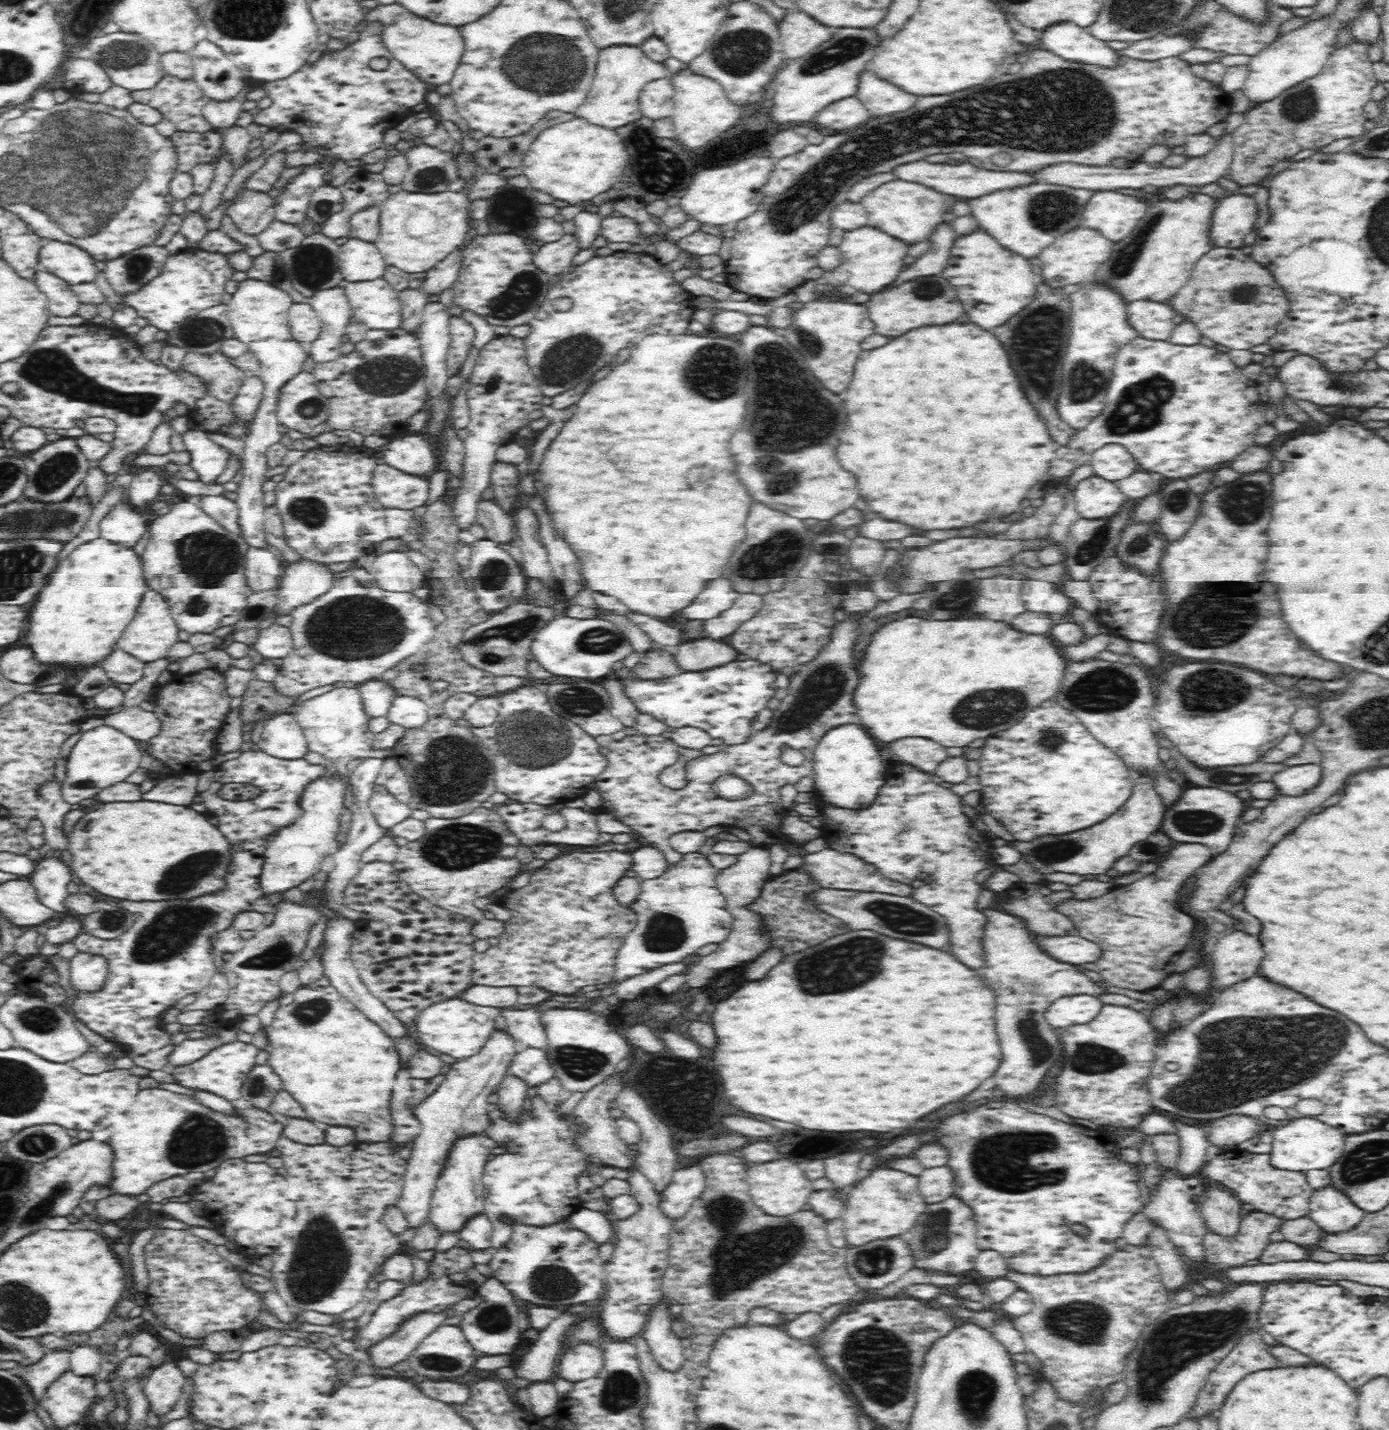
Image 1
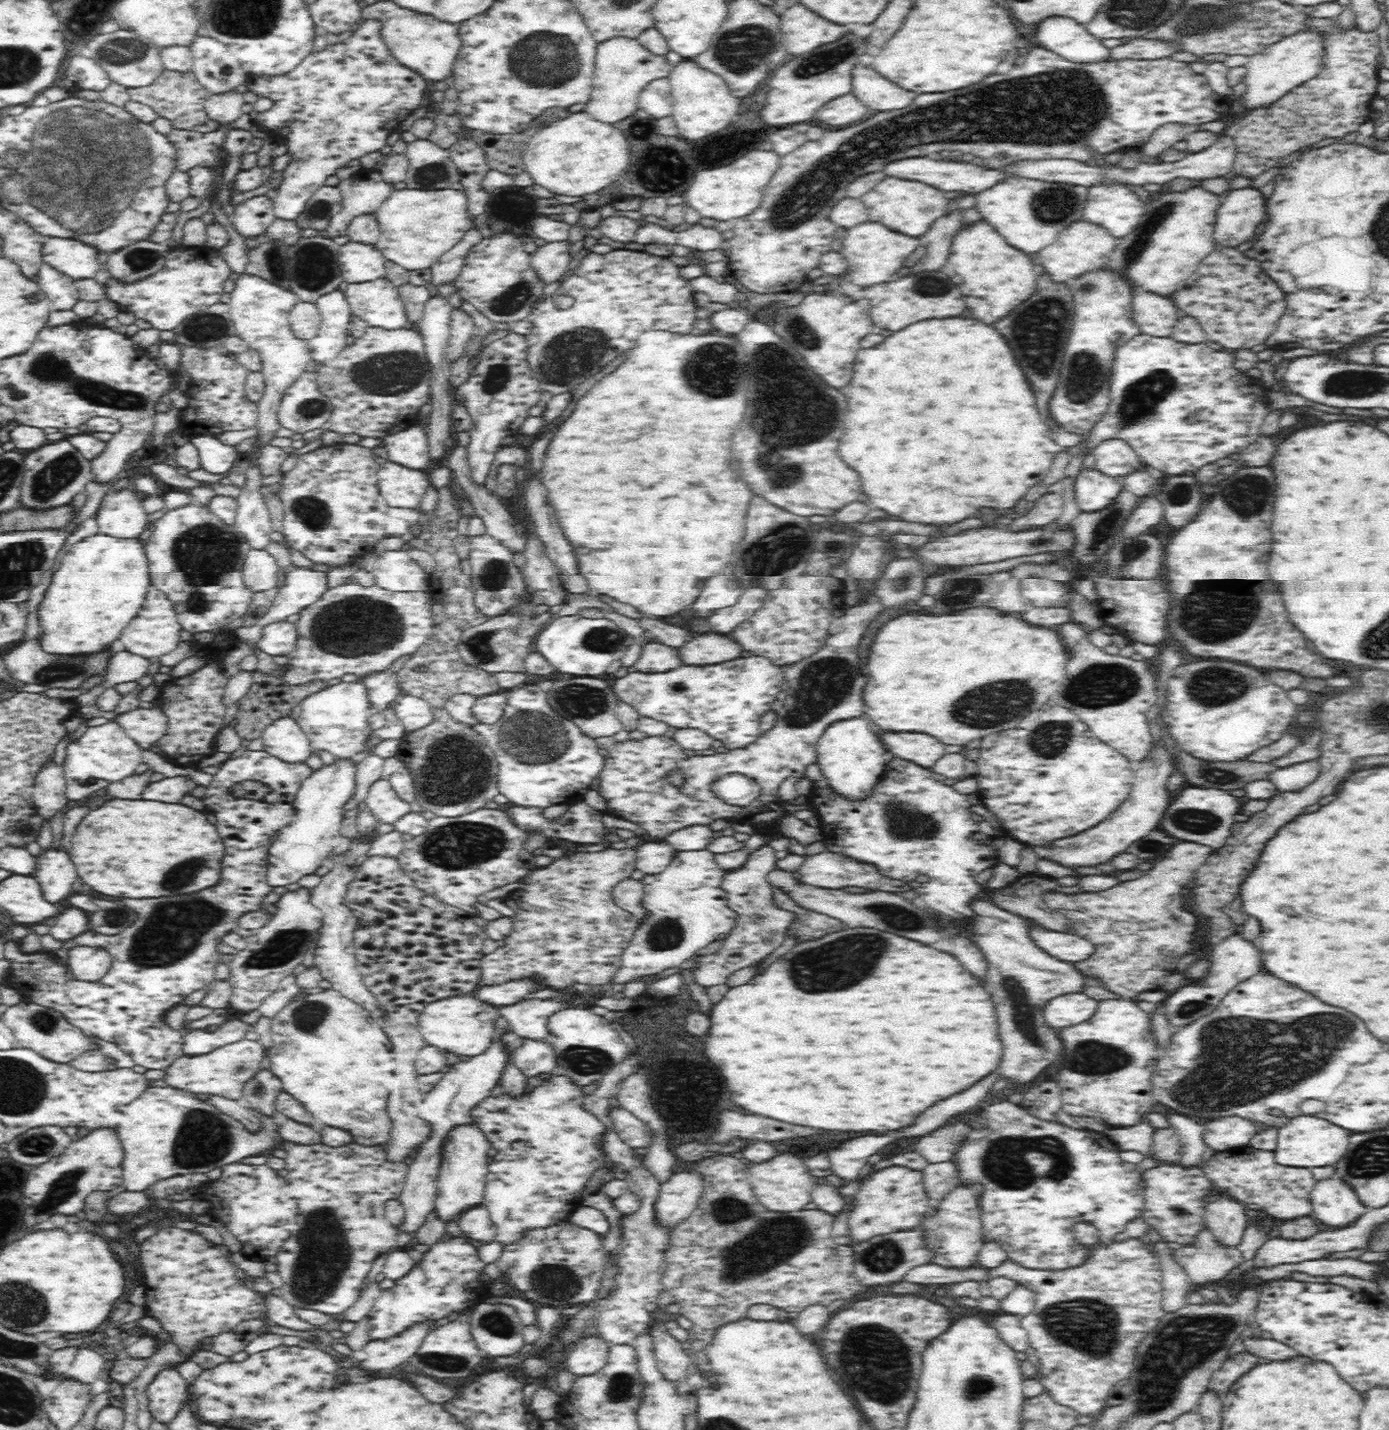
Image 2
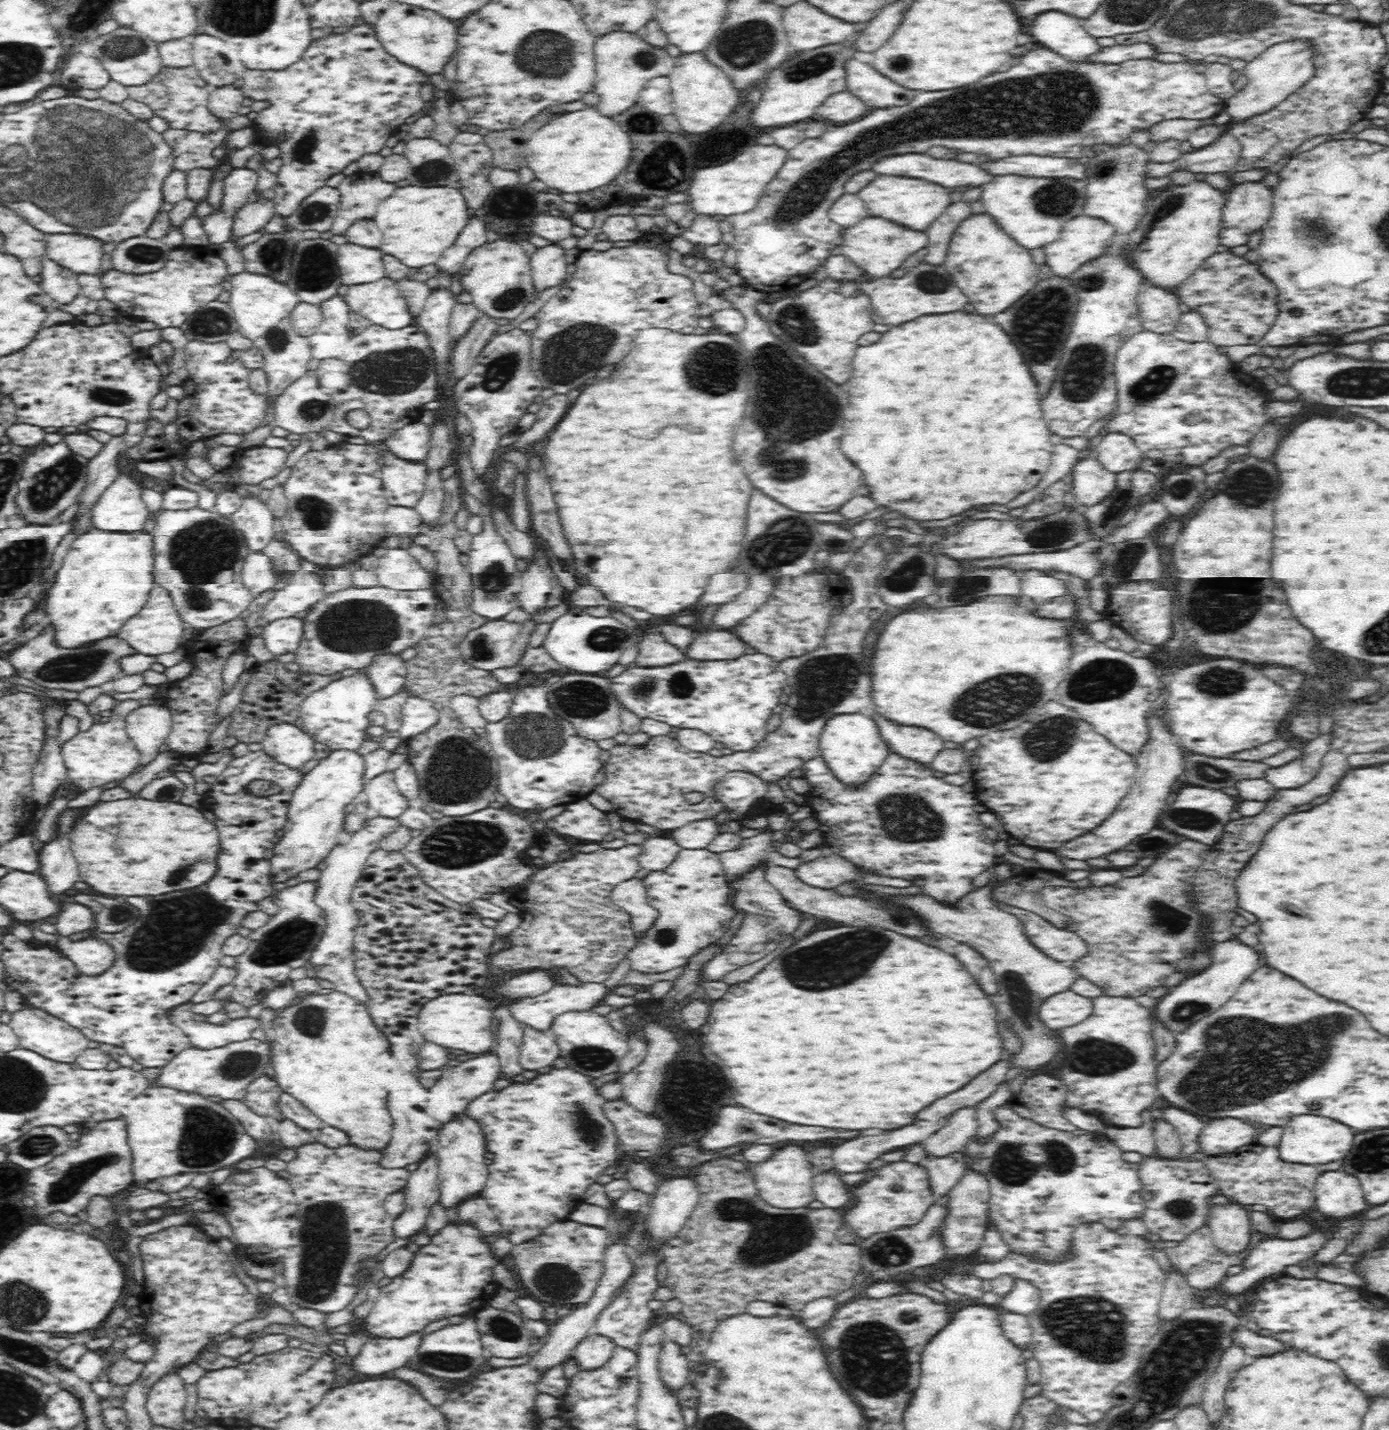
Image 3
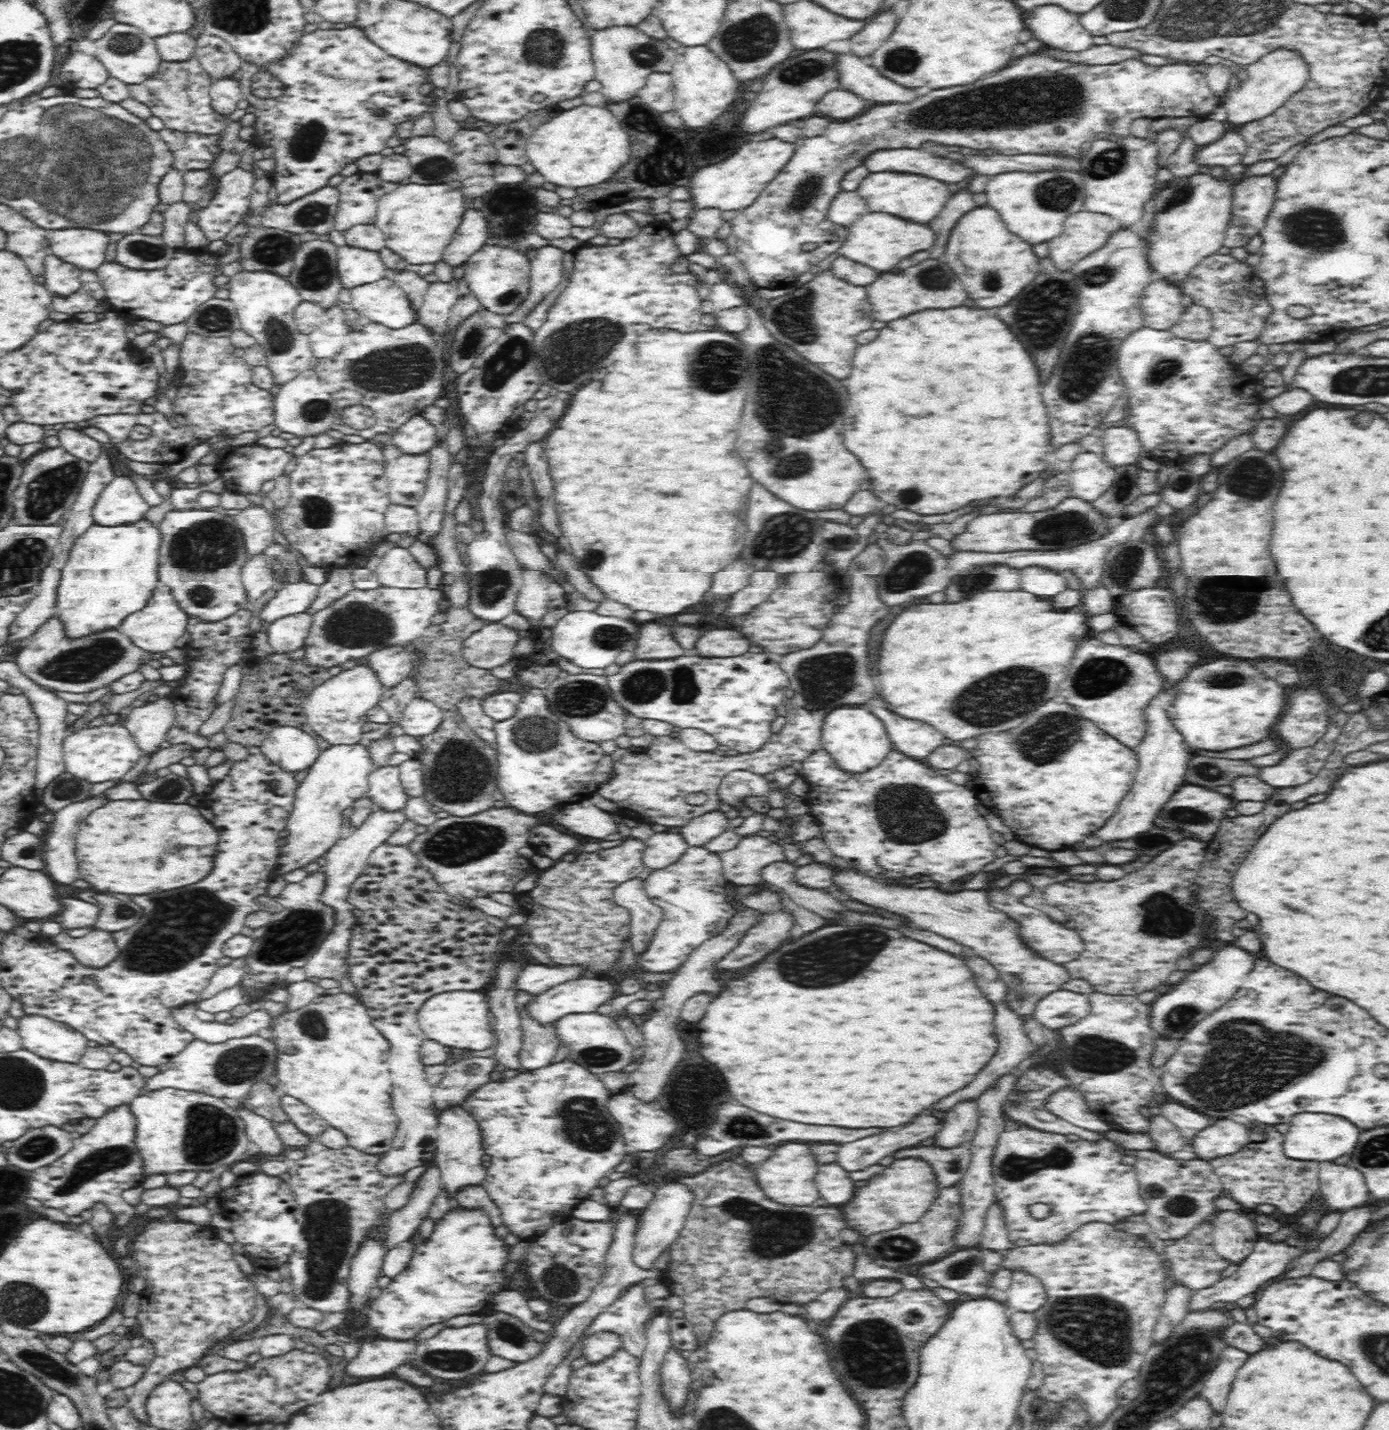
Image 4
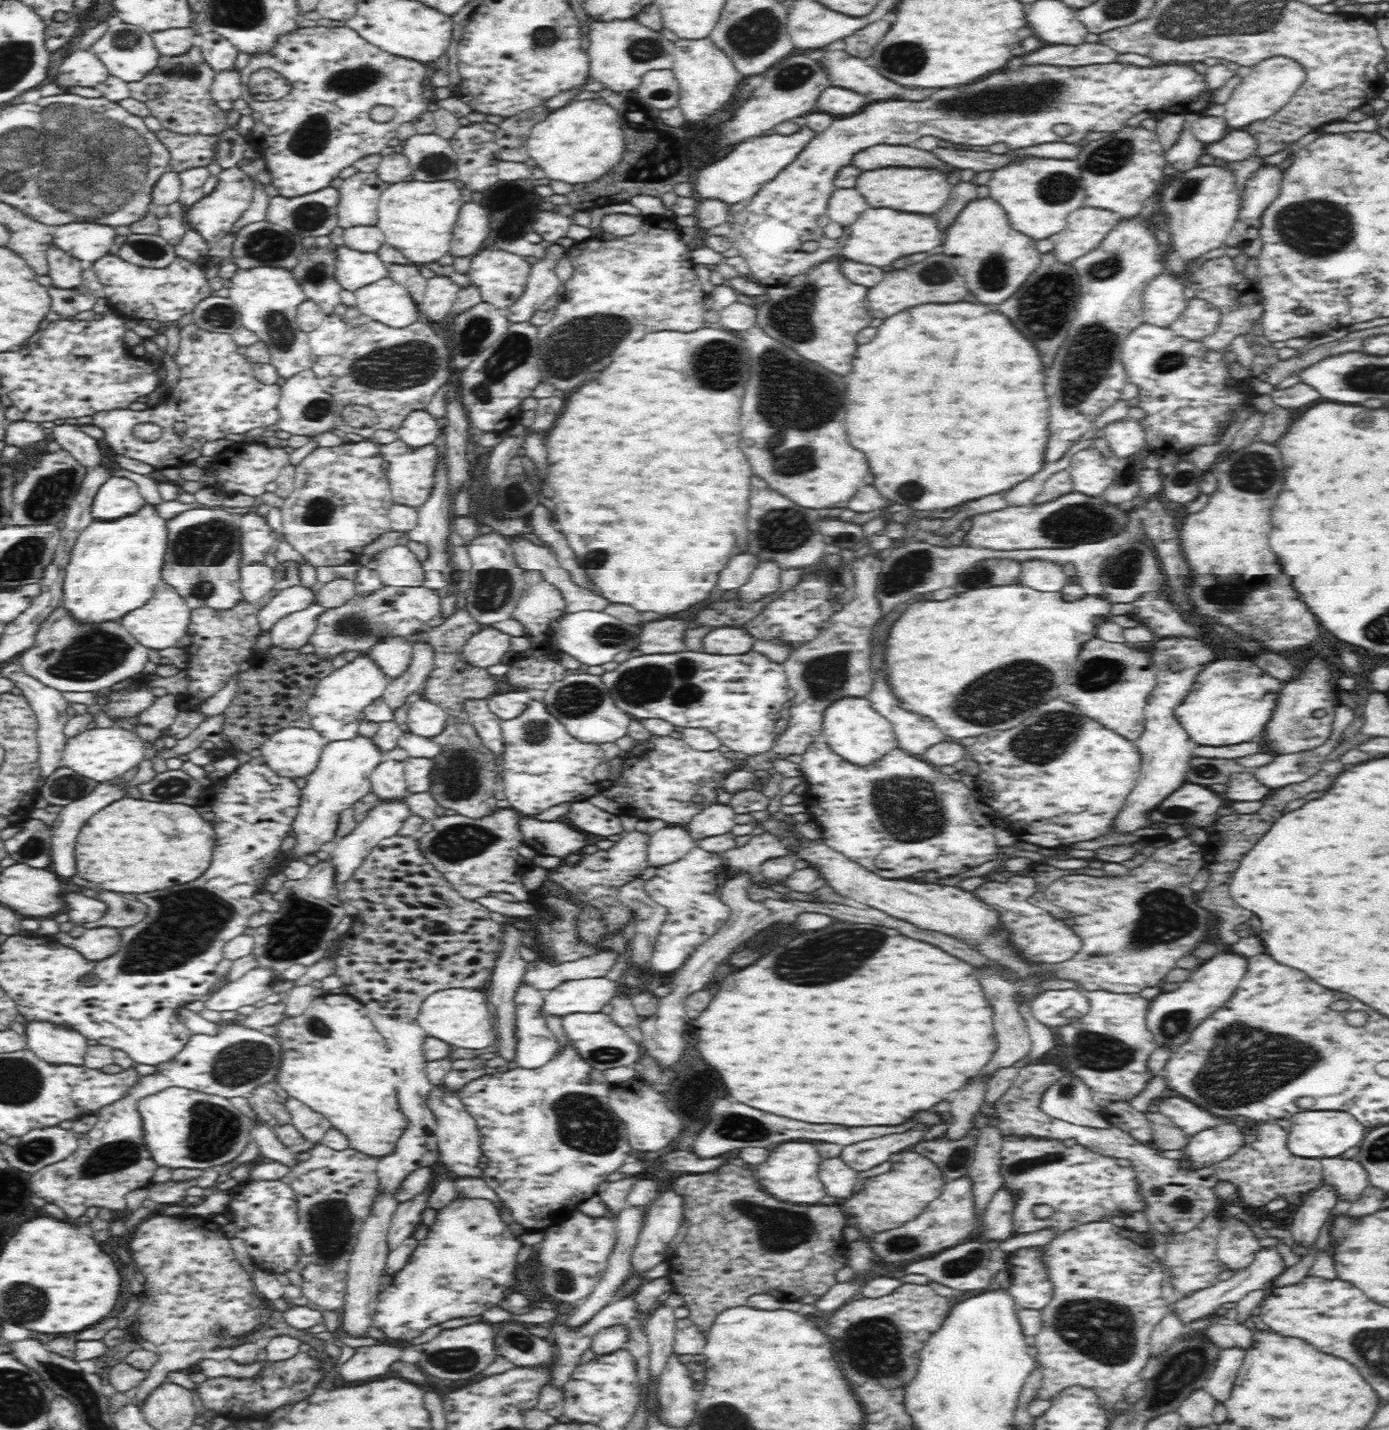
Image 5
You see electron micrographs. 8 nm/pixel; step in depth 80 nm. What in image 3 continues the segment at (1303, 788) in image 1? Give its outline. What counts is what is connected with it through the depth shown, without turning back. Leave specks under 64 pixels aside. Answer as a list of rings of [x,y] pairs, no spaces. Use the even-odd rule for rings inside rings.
[[[1330,734],[1310,739],[1304,747],[1304,756],[1301,760],[1279,768],[1270,768],[1270,772],[1266,772],[1266,780],[1280,790],[1295,789],[1310,782],[1322,766],[1321,758],[1329,749],[1330,739]]]

